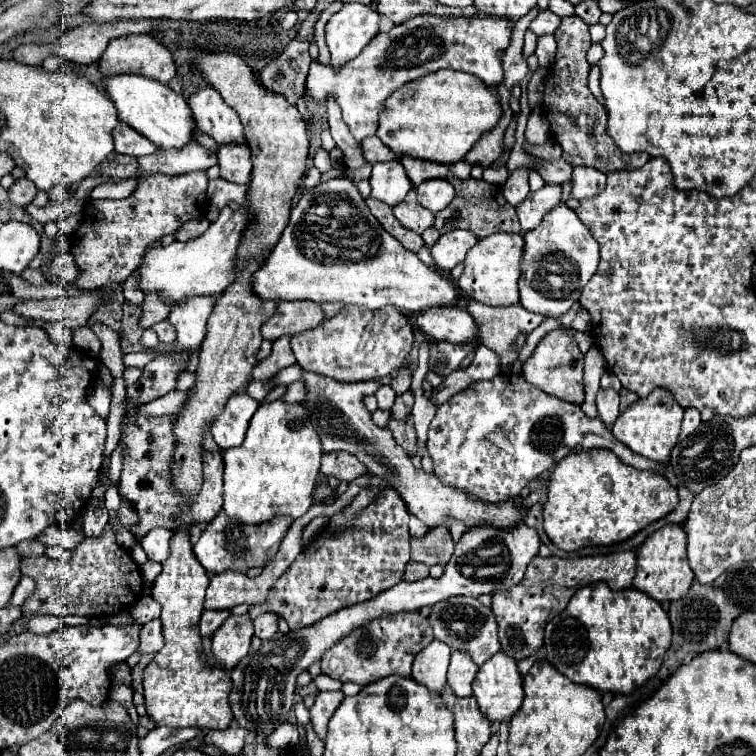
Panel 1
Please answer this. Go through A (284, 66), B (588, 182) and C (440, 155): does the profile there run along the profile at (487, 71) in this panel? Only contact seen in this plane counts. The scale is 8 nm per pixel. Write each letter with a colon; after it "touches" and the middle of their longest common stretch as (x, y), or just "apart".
A: touches (306, 78)
B: apart
C: touches (420, 78)

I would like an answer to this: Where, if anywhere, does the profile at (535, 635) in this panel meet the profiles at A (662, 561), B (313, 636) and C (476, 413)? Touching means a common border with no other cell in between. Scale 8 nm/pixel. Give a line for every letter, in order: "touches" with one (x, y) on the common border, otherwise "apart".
A: touches (635, 568)
B: touches (519, 581)
C: apart

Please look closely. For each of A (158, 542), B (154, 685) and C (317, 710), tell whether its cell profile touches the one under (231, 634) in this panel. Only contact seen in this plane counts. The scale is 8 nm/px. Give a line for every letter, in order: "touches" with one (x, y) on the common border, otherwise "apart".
A: apart
B: touches (221, 666)
C: apart

